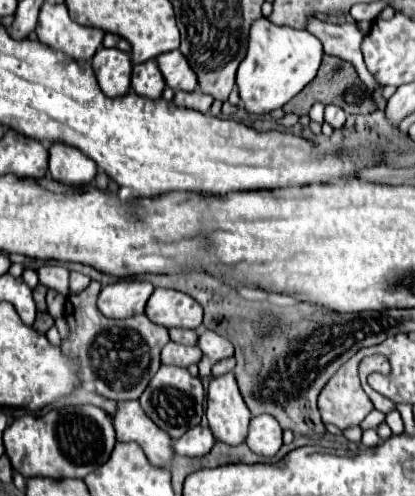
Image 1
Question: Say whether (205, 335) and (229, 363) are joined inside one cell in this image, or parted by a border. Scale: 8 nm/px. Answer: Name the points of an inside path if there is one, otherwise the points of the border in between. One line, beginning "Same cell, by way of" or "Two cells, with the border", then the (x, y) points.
Two cells, with the border (211, 376), (212, 368), (217, 362), (224, 360), (226, 358), (230, 358), (234, 355)

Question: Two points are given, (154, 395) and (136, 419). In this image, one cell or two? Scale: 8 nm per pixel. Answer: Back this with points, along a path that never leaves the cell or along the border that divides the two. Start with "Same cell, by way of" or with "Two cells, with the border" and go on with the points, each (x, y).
Two cells, with the border (139, 400), (139, 403), (141, 404), (143, 411), (145, 411), (145, 413), (161, 429), (164, 429), (167, 433), (169, 433), (169, 435), (174, 440)

